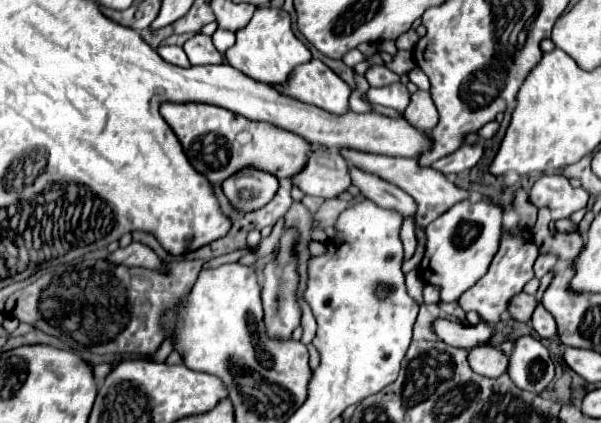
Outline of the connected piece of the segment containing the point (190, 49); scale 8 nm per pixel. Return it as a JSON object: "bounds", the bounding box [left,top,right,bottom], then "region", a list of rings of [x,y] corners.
{"bounds":[184,33,222,65],"region":[[[196,33],[190,41],[184,43],[184,51],[190,59],[192,65],[200,65],[200,63],[220,63],[222,61],[222,55],[220,51],[216,51],[216,47],[212,45],[212,39],[202,35],[202,33]]]}

